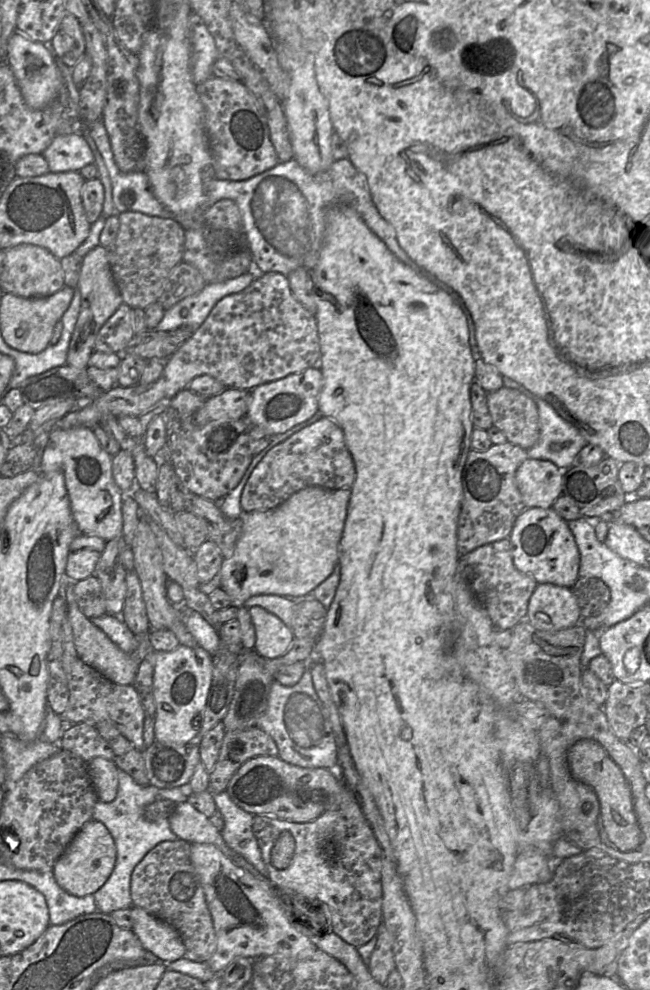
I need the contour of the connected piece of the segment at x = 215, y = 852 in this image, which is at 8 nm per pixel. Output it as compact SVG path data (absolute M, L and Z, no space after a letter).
M191 843L190 860L203 887L216 935L215 951L206 962L212 971L222 973L237 957L250 959L258 959L269 955L296 957L304 950L320 950L307 936L292 925L278 897L274 894L275 888L267 884L270 883L268 878L267 881L256 879L250 873L235 865L213 844Z

